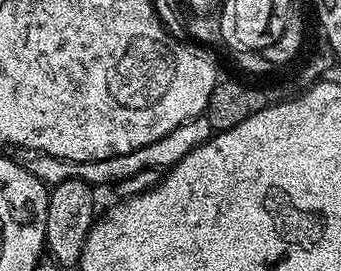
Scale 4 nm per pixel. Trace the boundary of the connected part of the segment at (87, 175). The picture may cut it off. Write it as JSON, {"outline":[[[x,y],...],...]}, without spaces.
{"outline":[[[205,114],[196,118],[188,118],[188,122],[180,122],[176,130],[168,130],[164,138],[156,138],[156,142],[148,142],[148,146],[140,146],[140,150],[132,150],[128,154],[116,154],[112,158],[100,158],[99,160],[89,160],[88,162],[76,162],[75,160],[65,160],[56,158],[43,152],[28,151],[23,149],[17,153],[16,159],[28,174],[35,176],[40,183],[53,186],[60,182],[68,182],[68,178],[81,178],[84,182],[101,186],[113,186],[119,184],[124,178],[130,178],[132,174],[138,174],[140,170],[156,168],[159,170],[169,170],[176,166],[196,146],[208,142],[212,135],[212,129]]]}

